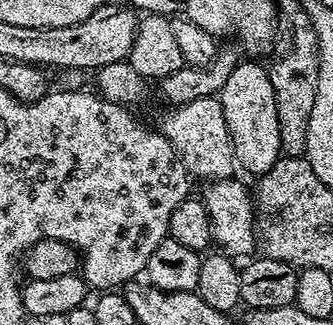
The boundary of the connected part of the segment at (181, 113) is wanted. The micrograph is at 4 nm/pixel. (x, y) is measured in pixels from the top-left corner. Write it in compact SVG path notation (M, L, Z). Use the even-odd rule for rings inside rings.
M208 97L181 103L170 108L171 112L163 119L161 130L163 135L173 145L173 149L179 154L179 159L186 165L192 176L201 175L205 181L229 179L236 174L237 164L233 153L233 141L229 137L229 125L225 125L225 113L218 98Z

